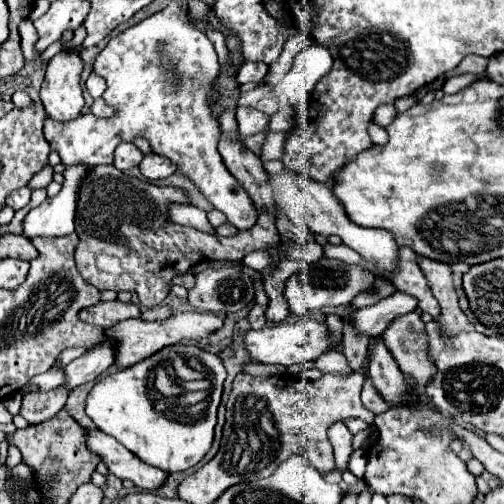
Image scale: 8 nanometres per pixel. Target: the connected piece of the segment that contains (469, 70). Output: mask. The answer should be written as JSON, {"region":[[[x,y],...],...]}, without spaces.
{"region":[[[467,56],[451,74],[483,74],[485,72],[485,58],[481,56]]]}

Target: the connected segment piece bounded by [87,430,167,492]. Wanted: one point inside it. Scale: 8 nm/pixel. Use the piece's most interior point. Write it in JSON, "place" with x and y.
{"place":[119,460]}

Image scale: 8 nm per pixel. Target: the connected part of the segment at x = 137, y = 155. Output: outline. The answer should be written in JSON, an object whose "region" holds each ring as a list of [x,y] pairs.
{"region":[[[131,142],[119,144],[115,148],[115,168],[123,170],[123,172],[139,166],[141,160],[143,160],[143,152],[135,144],[131,144]]]}

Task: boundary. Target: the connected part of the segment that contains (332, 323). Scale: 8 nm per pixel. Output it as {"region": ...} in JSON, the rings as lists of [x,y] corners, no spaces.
{"region":[[[327,314],[325,316],[325,324],[331,328],[331,332],[333,332],[333,338],[335,340],[341,340],[341,328],[343,328],[343,322],[341,322],[341,318],[337,316],[337,314]]]}

